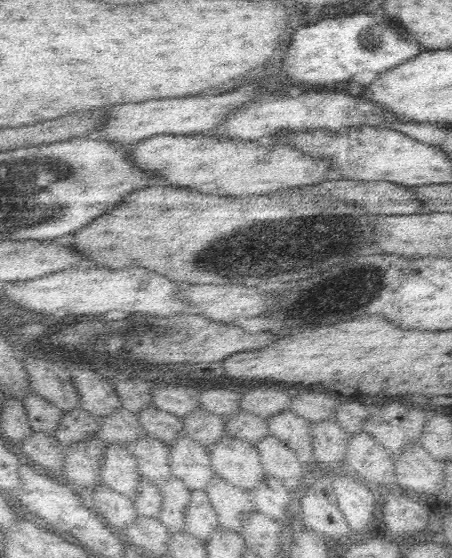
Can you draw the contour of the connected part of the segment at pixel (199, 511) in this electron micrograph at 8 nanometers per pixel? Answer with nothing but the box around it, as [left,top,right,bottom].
[184,489,218,541]

